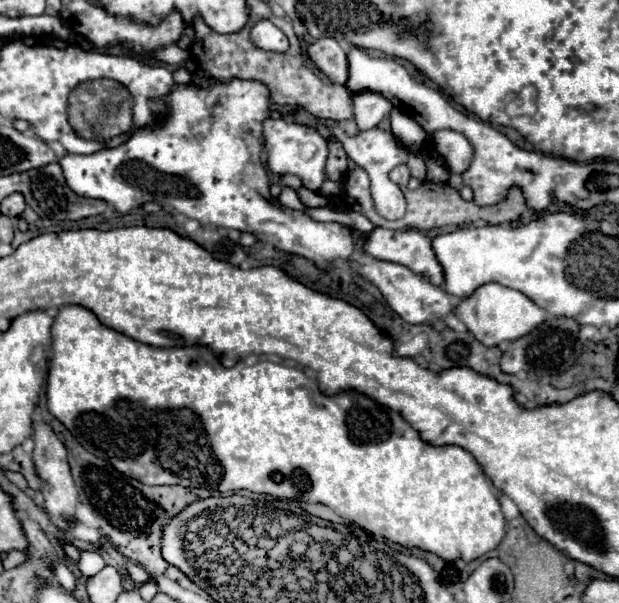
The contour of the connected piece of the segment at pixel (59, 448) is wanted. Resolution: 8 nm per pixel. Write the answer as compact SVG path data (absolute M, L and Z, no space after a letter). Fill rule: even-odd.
M44 422L38 424L34 428L34 464L38 470L38 476L42 480L42 494L44 494L44 508L48 512L50 522L58 528L58 530L68 530L74 522L76 522L76 506L78 506L78 492L68 468L68 460L66 460L66 448L64 444L58 440L58 436L50 430L50 426L46 426Z

